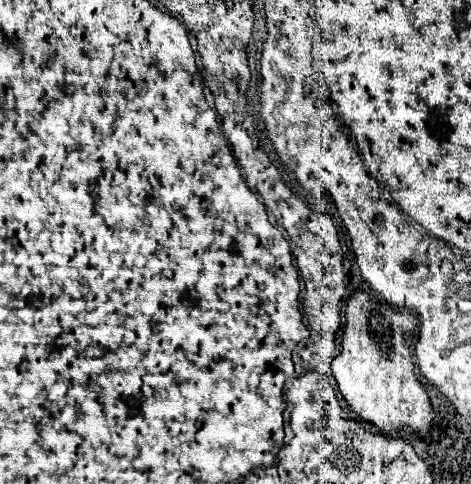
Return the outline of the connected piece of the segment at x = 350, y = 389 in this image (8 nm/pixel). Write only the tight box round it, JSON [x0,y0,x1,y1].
[332,290,434,436]

